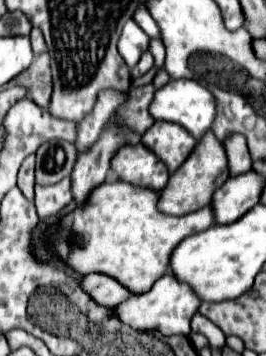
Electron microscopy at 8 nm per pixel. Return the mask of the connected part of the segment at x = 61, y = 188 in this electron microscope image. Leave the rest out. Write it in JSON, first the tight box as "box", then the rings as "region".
{"box":[35,178,71,220],"region":[[[63,178],[53,186],[35,186],[35,208],[43,220],[57,218],[71,198],[71,178]]]}

